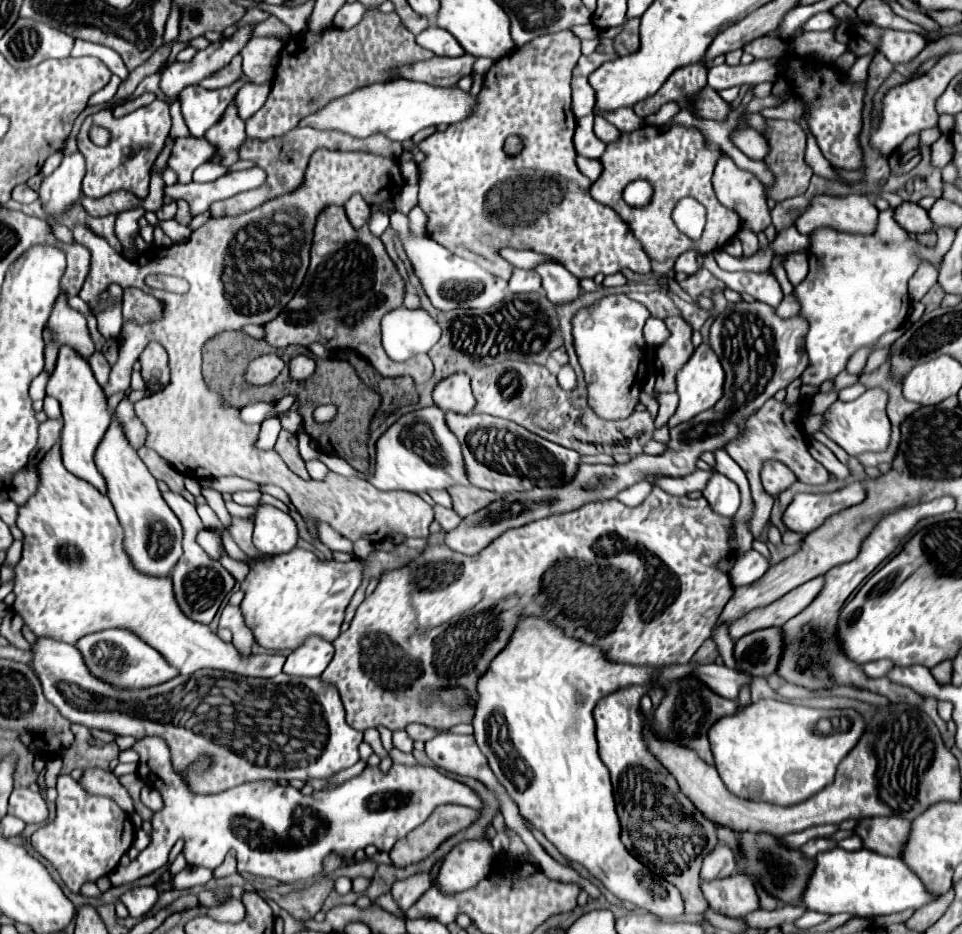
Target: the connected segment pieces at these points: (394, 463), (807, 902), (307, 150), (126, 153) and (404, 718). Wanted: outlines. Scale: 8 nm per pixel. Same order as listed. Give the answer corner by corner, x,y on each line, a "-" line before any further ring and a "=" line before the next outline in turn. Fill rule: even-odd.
437,406
419,408
403,414
393,426
389,426
377,440
377,464
375,464
375,474
369,476
369,482
379,490
407,490
407,492
419,492
419,490
427,492
431,488
447,490
455,484
469,486
471,482
465,476
459,442
455,434
447,428
443,410
439,410
=
831,848
827,852
821,852
815,856
815,872
811,872
811,880
807,882
807,892
803,892
803,906
807,910
823,912
823,914
851,914
851,916
885,916
893,912
901,912
907,908
921,908
923,904
931,902
935,896
929,894
923,886
923,882
917,878
915,872
907,868
907,864
901,858
893,856
881,856
877,852
871,852
867,848
847,852
843,848
=
293,128
291,132
275,138
275,140
247,140
247,144
243,144
243,152
239,152
239,160
253,160
259,168
265,170
267,180
265,184
261,184
259,188
251,190
251,192
243,192
243,194
235,194
223,202
215,202
209,210
215,216
233,216
233,214
241,214
247,212
251,208
261,206
263,202
277,198
285,192
293,192
301,182
303,182
303,174
309,162
309,156
313,154
315,148
329,148
329,150
361,150
361,152
375,152
381,156
393,156
399,158
401,156
401,144
395,140
389,140
381,134
369,136
365,140
357,140
351,136
345,136
341,132
315,132
313,128
=
153,100
149,106
143,106
123,118
115,118
111,110
99,110
97,114
91,114
85,118
77,144
79,152
85,158
87,174
83,178
83,192
91,198
101,198
113,190
127,190
133,192
139,198
145,198
149,194
149,170
159,156
159,152
165,146
165,140
171,130
171,116
169,116
169,104
165,100
-
93,126
107,128
111,134
111,140
107,146
95,146
89,138
89,130
=
653,486
651,494
637,508
629,508
629,506
621,504
619,500
591,502
591,504
587,504
579,510
567,512
567,514
557,514
557,516
549,516
549,518
543,518
543,520
529,522
529,524
519,526
519,528
511,528
511,530
503,532
497,540
493,540
487,548
483,548
483,552
479,552
475,556
457,554
457,552
453,552
453,550
449,550
447,546
441,546
441,544
425,546
423,554
419,554
417,558
411,558
405,566
395,568
395,570
387,570
387,572
381,574
375,592
369,594
359,604
357,612
355,612
355,618
351,620
349,630
342,632
343,634
340,634
341,638
332,642
335,649
333,660
329,662
329,666
321,674
321,678
325,682
337,686
337,690
341,694
341,700
343,700
343,706
345,706
345,712
347,712
347,724
351,728
363,732
367,728
385,726
391,732
395,732
395,730
405,728
411,722
419,722
419,724
433,726
433,728
451,728
451,726
461,724
461,722
473,722
475,710
467,710
467,708
451,710
451,708
443,706
441,702
429,702
429,692
437,690
437,688
445,688
445,686
465,686
471,692
471,696
477,700
477,692
475,692
477,678
489,668
489,662
499,654
499,650
503,650
503,646
507,644
507,640
509,640
509,636
511,636
511,632
513,632
521,614
539,616
539,618
545,618
549,622
555,622
557,626
561,626
567,632
567,636
583,640
587,644
597,644
599,648
603,648
607,658
613,660
613,662
649,664
649,666
687,664
691,660
691,656
697,652
697,648
711,636
711,630
717,624
717,618
719,618
723,606
727,604
727,600
733,594
729,574
715,568
717,560
723,560
723,558
731,556
727,528
729,528
729,518
717,516
703,496
698,499
691,499
687,495
679,498
679,496
665,494
661,488

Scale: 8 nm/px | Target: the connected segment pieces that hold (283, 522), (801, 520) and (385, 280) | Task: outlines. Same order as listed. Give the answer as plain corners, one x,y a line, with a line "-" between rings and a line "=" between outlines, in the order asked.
261,504
253,518
253,544
271,556
291,552
297,544
297,526
287,512
275,506
=
853,482
829,494
797,494
783,512
783,524
791,532
809,534
823,524
823,520
843,508
855,506
865,498
863,482
=
329,206
327,210
323,210
315,226
315,238
311,246
311,266
307,270
307,276
303,284
299,286
299,290
295,292
293,300
289,300
287,308
283,308
283,312
279,312
275,320
269,320
267,324
263,324
263,330
265,330
263,340
275,348
285,348
291,344
307,346
311,342
321,342
331,352
339,348
349,348
357,352
359,356
363,356
381,376
391,376
391,378
411,376
417,388
421,388
433,374
433,364
429,356
419,354
405,362
393,362
381,346
381,328
379,328
381,318
399,306
403,306
403,278
397,274
397,268
387,256
383,242
377,236
373,236
367,226
363,226
361,230
351,228
341,206

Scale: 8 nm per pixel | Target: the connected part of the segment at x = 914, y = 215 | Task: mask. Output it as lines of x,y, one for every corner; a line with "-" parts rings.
903,202
895,208
895,220
911,234
923,234
933,228
929,214
915,202

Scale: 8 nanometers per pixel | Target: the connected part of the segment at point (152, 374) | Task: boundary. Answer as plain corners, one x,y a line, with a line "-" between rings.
151,342
139,356
141,362
141,376
145,382
153,384
169,384
169,366
167,366
167,352
157,344

